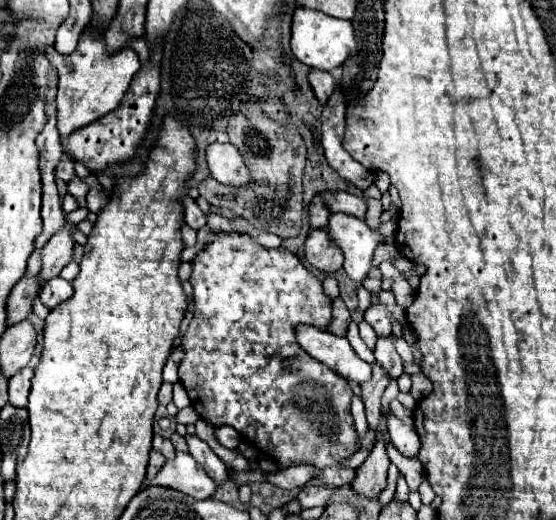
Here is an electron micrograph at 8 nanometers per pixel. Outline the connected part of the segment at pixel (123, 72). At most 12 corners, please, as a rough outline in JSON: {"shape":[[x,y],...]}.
{"shape":[[85,31],[59,71],[61,137],[119,107],[141,63]]}

